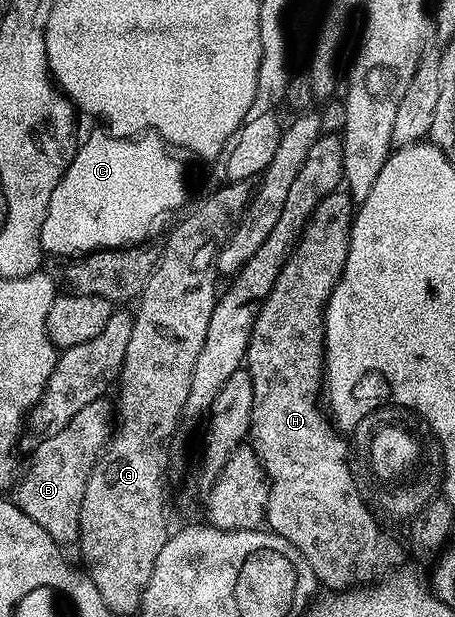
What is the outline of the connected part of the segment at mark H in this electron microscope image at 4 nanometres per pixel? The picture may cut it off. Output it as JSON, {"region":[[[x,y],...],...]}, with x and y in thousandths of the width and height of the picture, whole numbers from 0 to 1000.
{"region":[[[758,306],[719,313],[719,319],[692,332],[640,417],[631,417],[613,436],[596,475],[587,475],[565,499],[536,585],[560,630],[543,712],[587,778],[580,846],[589,859],[657,890],[675,916],[684,916],[699,947],[732,961],[811,948],[857,930],[868,880],[866,869],[846,859],[831,836],[818,835],[809,818],[791,810],[787,778],[776,776],[776,763],[767,759],[771,739],[758,726],[758,713],[710,665],[710,647],[705,653],[714,606],[714,496],[763,423],[778,347],[780,331]]]}

